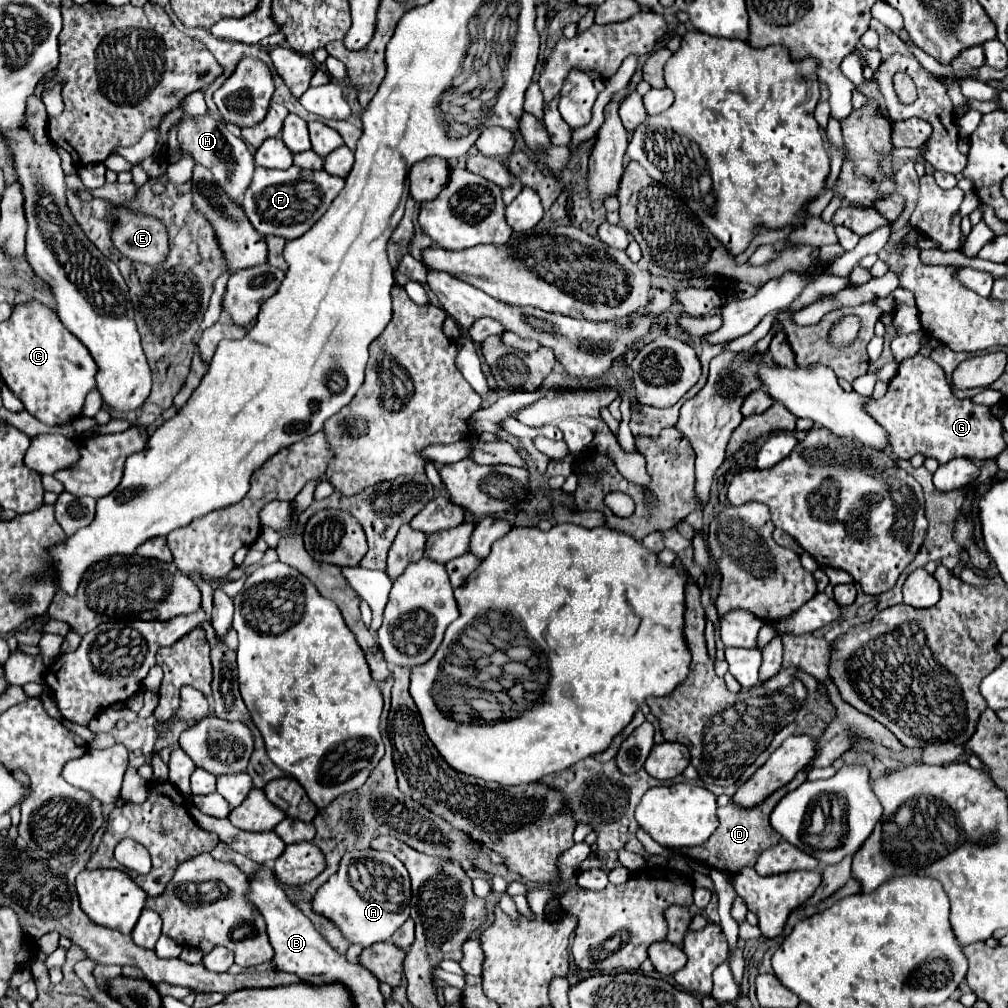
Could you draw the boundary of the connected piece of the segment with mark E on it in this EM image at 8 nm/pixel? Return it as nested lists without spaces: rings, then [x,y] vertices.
[[[123,206],[115,209],[117,211],[109,213],[111,217],[117,219],[117,227],[113,231],[115,247],[119,251],[123,249],[123,255],[133,261],[149,265],[163,261],[163,257],[167,257],[169,253],[169,245],[167,245],[167,231],[161,225],[161,221],[131,213]]]

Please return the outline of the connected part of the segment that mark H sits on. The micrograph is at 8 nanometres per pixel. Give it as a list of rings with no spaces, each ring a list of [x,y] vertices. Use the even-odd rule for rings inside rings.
[[[183,115],[179,121],[179,145],[185,153],[193,157],[195,163],[207,167],[213,173],[223,193],[227,193],[237,205],[241,205],[243,195],[247,193],[253,179],[253,171],[255,171],[255,159],[249,153],[243,139],[235,137],[223,123],[215,121],[209,115],[203,115],[203,117]]]

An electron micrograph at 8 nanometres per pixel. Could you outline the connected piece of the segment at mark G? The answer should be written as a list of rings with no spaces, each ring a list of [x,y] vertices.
[[[915,355],[899,363],[897,375],[889,381],[885,397],[871,399],[867,411],[887,429],[891,449],[901,459],[911,459],[915,453],[935,457],[941,465],[957,457],[967,459],[995,459],[1003,449],[1003,427],[987,405],[973,403],[971,399],[957,399],[947,385],[945,373],[931,357]]]

